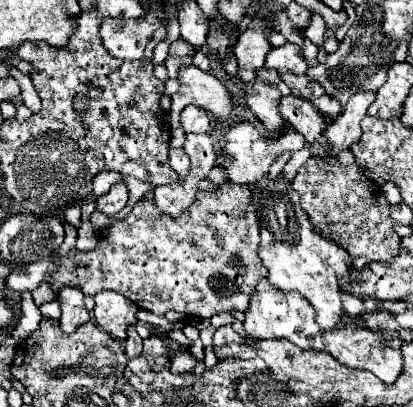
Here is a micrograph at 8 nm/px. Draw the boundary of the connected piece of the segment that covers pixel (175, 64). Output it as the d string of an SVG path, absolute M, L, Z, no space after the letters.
M177 39L169 45L169 55L165 59L165 67L167 67L167 73L171 79L177 77L179 73L179 67L183 65L191 65L193 61L193 55L195 55L195 47L189 45L187 41L183 39Z

